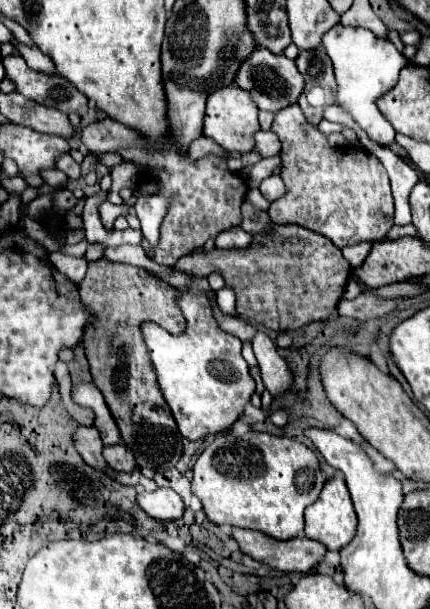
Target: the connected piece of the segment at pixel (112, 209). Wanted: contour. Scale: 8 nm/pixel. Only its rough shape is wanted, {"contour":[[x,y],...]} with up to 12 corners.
{"contour":[[112,202],[100,204],[100,220],[106,230],[118,216],[126,216],[130,208]]}

